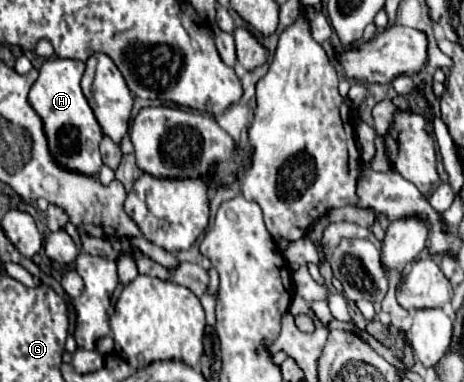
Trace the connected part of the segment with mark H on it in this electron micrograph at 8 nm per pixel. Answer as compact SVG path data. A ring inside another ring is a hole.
M58 56L48 58L40 68L38 80L30 88L28 102L44 120L44 132L48 136L48 144L56 160L66 164L66 168L84 172L88 176L96 176L102 166L102 158L98 152L98 144L102 140L102 128L80 88L80 78L84 74L84 68L86 64L80 60L58 58Z

